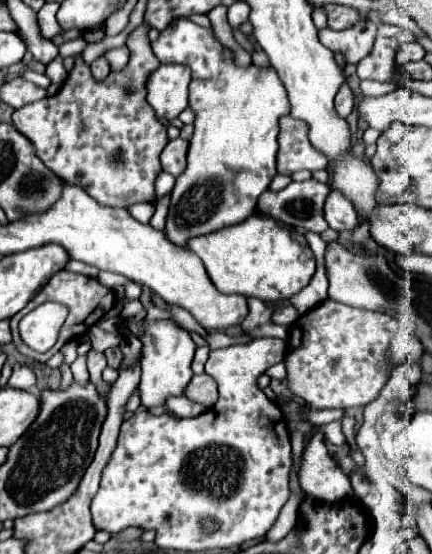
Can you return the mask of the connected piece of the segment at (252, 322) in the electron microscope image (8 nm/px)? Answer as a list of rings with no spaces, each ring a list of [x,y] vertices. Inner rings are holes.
[[[247,298],[247,318],[241,322],[241,328],[255,338],[275,337],[287,340],[289,330],[282,330],[282,326],[274,325],[271,316],[275,308],[267,308],[257,298]]]

